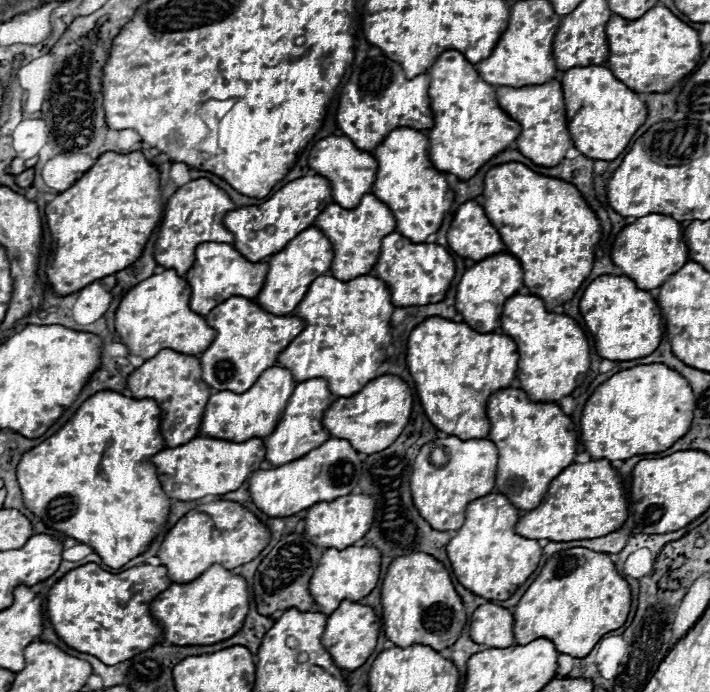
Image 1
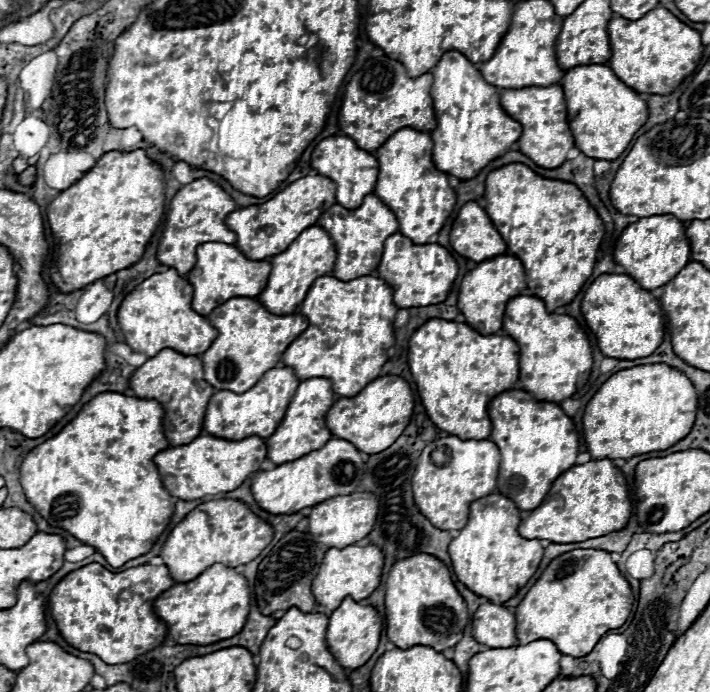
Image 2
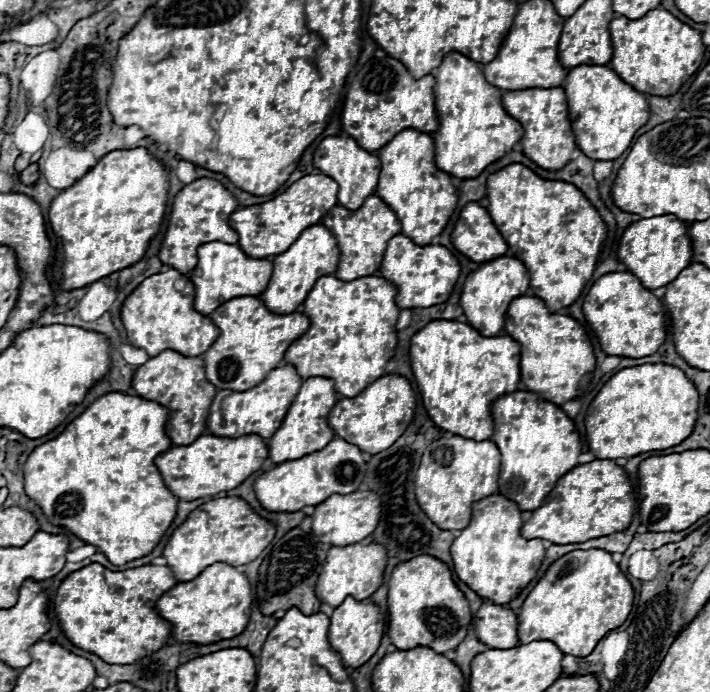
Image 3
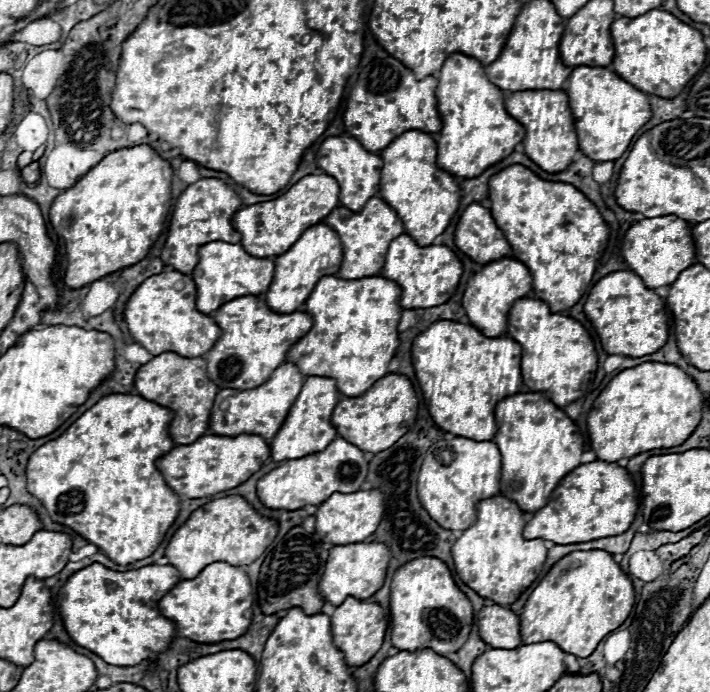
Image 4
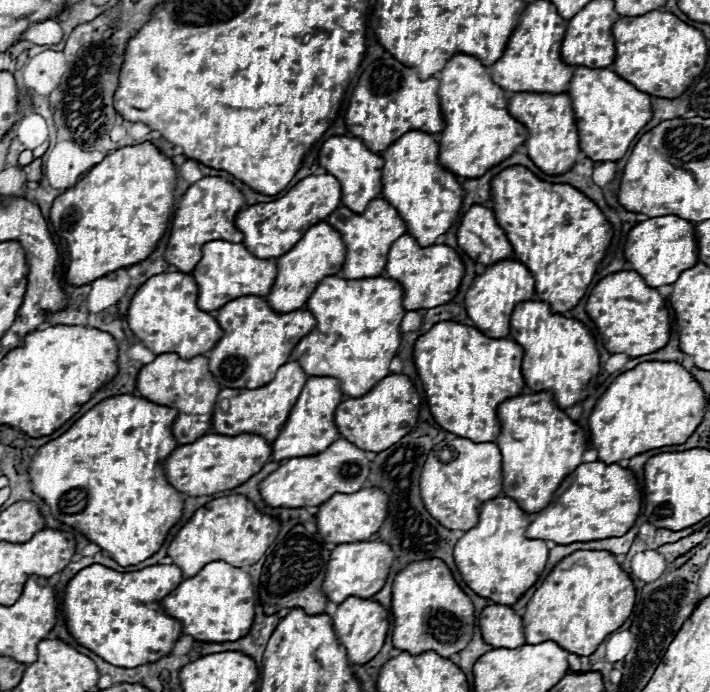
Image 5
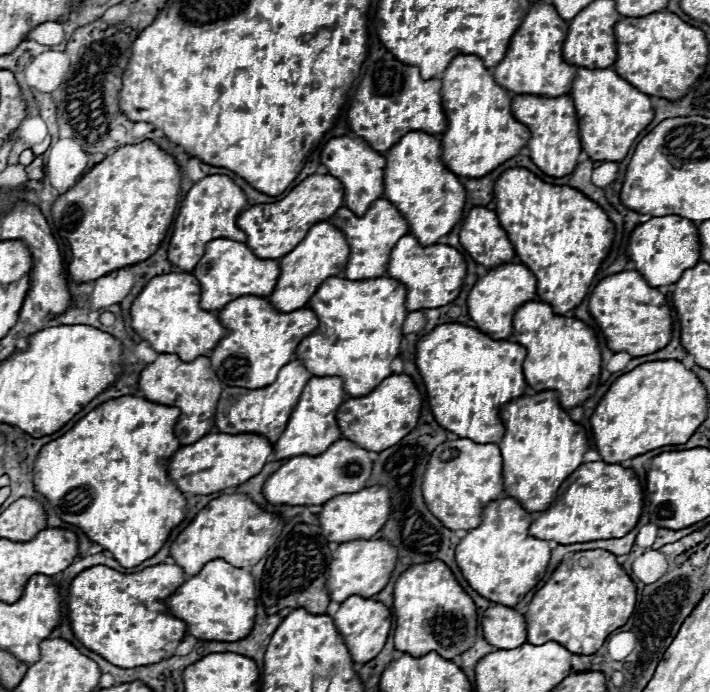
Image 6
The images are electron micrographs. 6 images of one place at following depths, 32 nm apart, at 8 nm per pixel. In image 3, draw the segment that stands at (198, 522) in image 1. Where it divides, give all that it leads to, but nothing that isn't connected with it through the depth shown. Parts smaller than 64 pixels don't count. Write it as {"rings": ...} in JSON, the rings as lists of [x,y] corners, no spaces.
{"rings":[[[228,496],[210,500],[190,512],[186,522],[180,524],[170,536],[162,556],[168,560],[168,566],[176,570],[176,578],[180,582],[186,582],[196,578],[206,566],[214,562],[226,562],[230,566],[250,564],[262,554],[262,550],[274,540],[274,536],[276,526],[270,520],[260,518],[242,498]]]}

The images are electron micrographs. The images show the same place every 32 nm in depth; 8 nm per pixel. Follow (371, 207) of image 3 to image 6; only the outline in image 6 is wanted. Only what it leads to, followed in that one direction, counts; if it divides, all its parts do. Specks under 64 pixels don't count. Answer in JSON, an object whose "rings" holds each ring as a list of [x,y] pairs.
{"rings":[[[376,200],[368,212],[358,218],[352,210],[348,210],[346,206],[342,206],[332,218],[330,222],[334,226],[338,226],[348,244],[350,244],[350,258],[344,270],[344,276],[348,280],[370,280],[370,278],[380,278],[386,274],[388,262],[390,262],[390,252],[396,246],[396,242],[408,234],[408,222],[404,220],[404,216],[396,210],[396,206],[392,206],[392,202],[388,200]]]}

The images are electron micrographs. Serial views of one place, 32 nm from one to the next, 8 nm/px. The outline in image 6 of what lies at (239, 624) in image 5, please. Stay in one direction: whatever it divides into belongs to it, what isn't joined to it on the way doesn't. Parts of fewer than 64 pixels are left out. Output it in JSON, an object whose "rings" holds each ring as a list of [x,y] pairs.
{"rings":[[[222,558],[210,560],[196,576],[188,578],[168,598],[168,608],[176,618],[184,620],[188,626],[188,634],[202,640],[218,640],[218,642],[236,642],[236,638],[246,638],[256,620],[256,594],[254,594],[254,578],[248,570],[236,568]]]}

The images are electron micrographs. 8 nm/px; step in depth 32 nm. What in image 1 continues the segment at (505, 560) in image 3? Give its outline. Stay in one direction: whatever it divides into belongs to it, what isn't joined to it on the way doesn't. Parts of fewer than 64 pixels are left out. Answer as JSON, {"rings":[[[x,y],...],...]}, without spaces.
{"rings":[[[488,494],[468,504],[466,522],[448,544],[448,558],[458,582],[476,596],[492,602],[508,600],[538,568],[542,546],[538,540],[528,540],[514,532],[518,518],[518,508],[502,494]]]}

